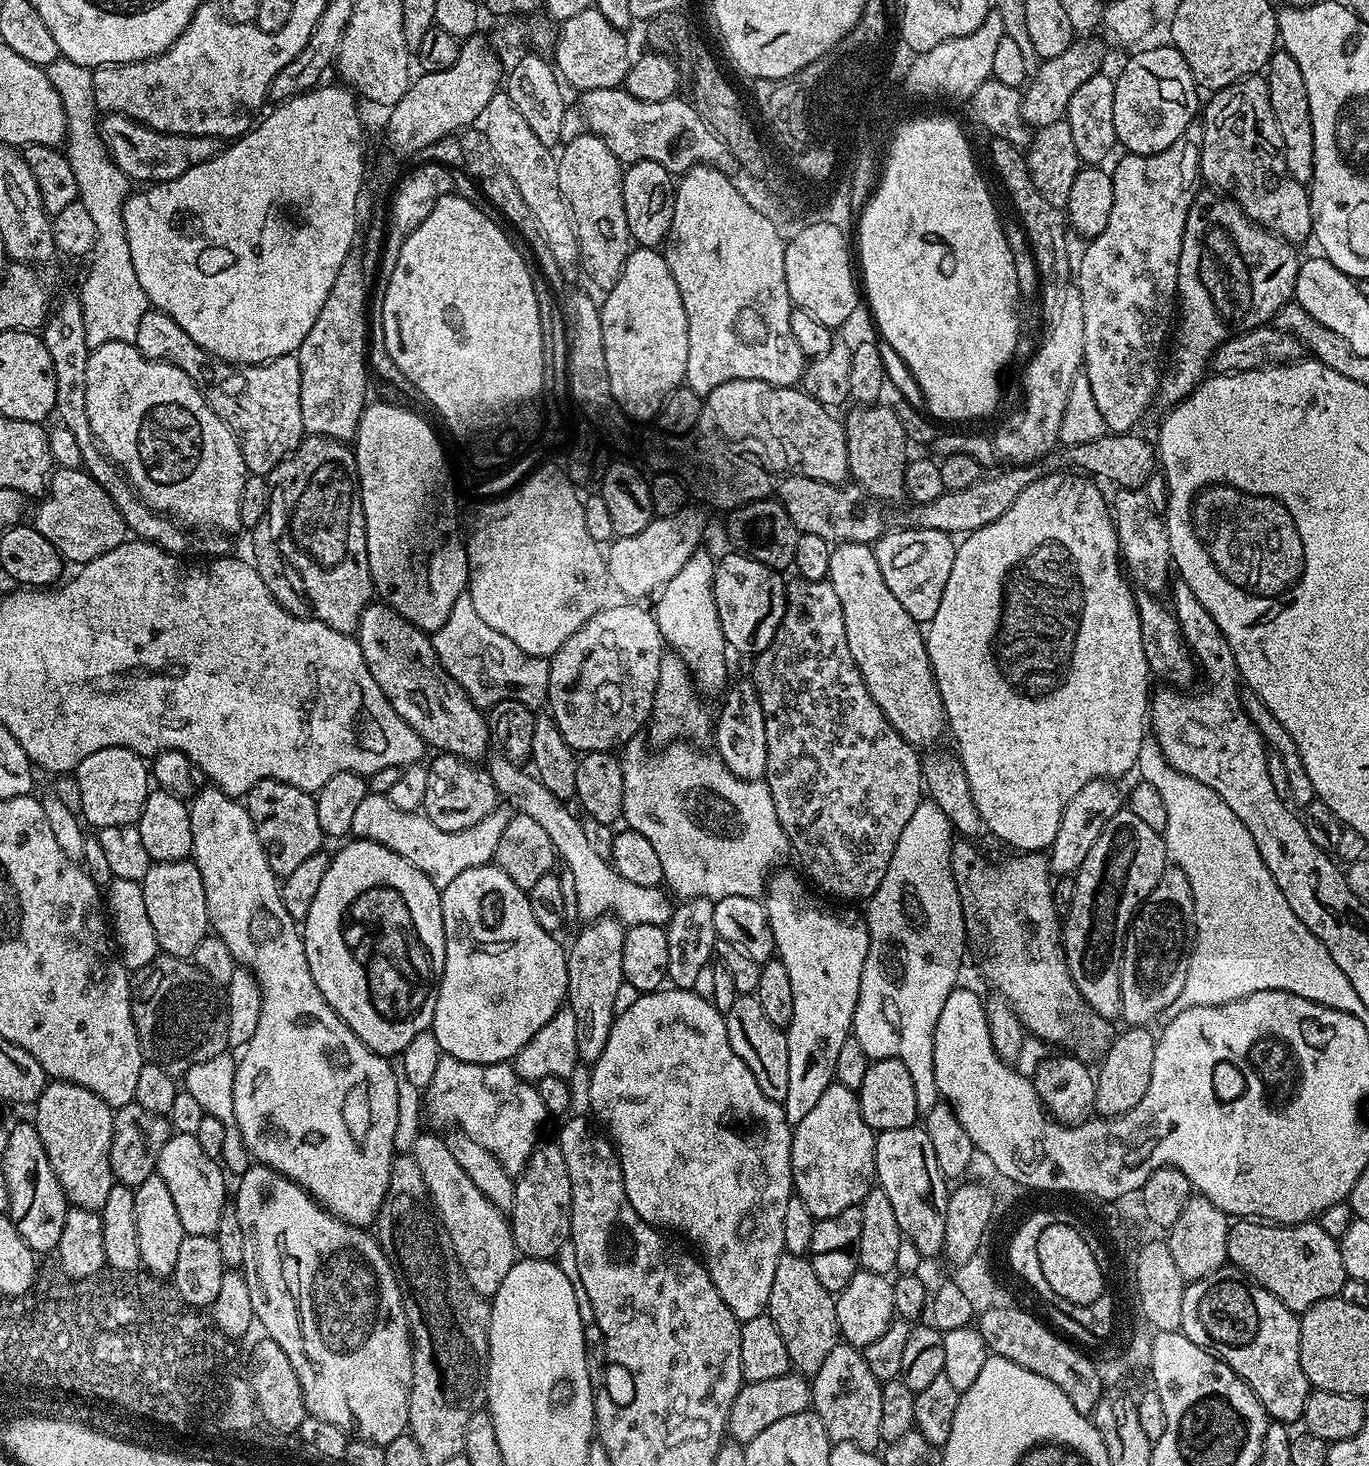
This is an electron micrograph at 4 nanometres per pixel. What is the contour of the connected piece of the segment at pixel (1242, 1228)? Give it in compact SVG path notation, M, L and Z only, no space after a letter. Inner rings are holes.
M1241 1219L1228 1229L1228 1260L1297 1314L1303 1314L1314 1302L1339 1297L1348 1279L1337 1237L1326 1234L1316 1222L1281 1226Z

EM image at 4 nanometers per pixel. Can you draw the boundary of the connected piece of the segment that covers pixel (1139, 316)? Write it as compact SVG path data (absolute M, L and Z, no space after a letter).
M1194 122L1186 126L1182 138L1174 142L1174 146L1166 146L1158 154L1149 156L1134 156L1131 154L1121 155L1121 160L1117 162L1116 168L1111 169L1112 181L1114 182L1114 206L1110 206L1110 218L1106 221L1106 230L1098 234L1091 241L1092 244L1080 256L1078 260L1078 272L1080 268L1080 277L1074 280L1074 286L1082 294L1082 334L1086 338L1084 343L1084 366L1082 374L1090 382L1090 390L1094 393L1094 402L1098 405L1098 410L1102 413L1102 422L1109 433L1131 433L1136 427L1135 424L1143 418L1151 406L1152 400L1157 399L1160 386L1160 377L1162 367L1160 368L1160 351L1164 348L1164 339L1169 339L1170 328L1168 332L1168 323L1174 320L1174 305L1178 300L1176 283L1178 282L1178 266L1180 265L1180 255L1182 254L1182 238L1186 230L1186 218L1190 214L1190 206L1194 202L1198 188L1196 184L1201 179L1200 174L1200 151L1202 150L1202 134L1204 133L1203 123Z

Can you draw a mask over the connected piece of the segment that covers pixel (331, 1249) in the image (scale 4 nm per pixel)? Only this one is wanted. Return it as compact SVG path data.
M253 1166L239 1177L237 1184L240 1185L234 1188L234 1207L246 1234L242 1271L250 1290L250 1302L254 1304L255 1319L260 1322L267 1339L278 1342L278 1346L286 1350L286 1358L290 1358L290 1366L294 1366L294 1374L298 1374L308 1415L322 1418L322 1422L334 1422L334 1426L348 1433L349 1437L375 1444L389 1444L394 1442L394 1438L405 1435L408 1426L408 1395L412 1389L412 1336L408 1332L406 1310L402 1306L400 1283L396 1280L392 1264L380 1248L379 1240L371 1231L331 1216L306 1189L299 1188L293 1180L287 1180L273 1168Z

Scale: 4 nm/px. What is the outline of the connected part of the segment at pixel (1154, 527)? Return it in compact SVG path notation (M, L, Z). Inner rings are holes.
M1120 490L1116 492L1116 501L1113 499L1110 504L1110 511L1116 525L1116 542L1120 545L1123 567L1134 582L1136 579L1138 584L1136 586L1145 592L1164 594L1170 588L1168 575L1173 575L1174 572L1170 538L1161 513L1158 508L1156 512L1151 498L1144 492L1146 491Z

